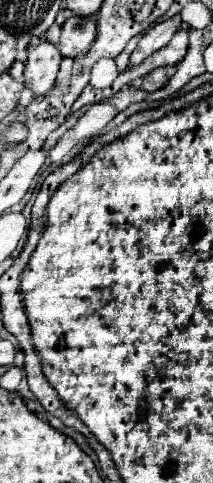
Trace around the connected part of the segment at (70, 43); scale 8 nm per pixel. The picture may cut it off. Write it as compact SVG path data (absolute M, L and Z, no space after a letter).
M70 16L62 24L62 36L60 36L60 52L62 56L76 58L80 52L88 52L94 38L96 38L96 16L86 16L86 20L78 16Z

